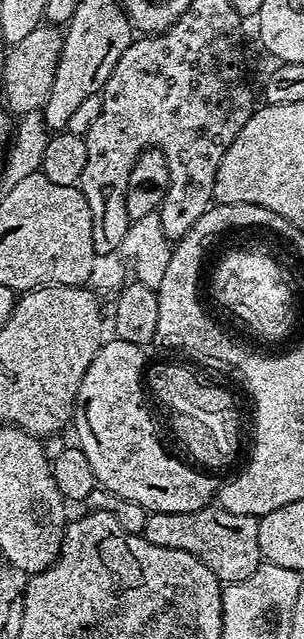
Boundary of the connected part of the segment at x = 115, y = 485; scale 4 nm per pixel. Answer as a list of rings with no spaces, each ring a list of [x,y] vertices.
[[[106,340],[97,350],[95,359],[91,359],[91,367],[83,375],[77,392],[77,404],[73,407],[72,428],[77,428],[76,444],[87,455],[91,462],[91,471],[95,471],[95,479],[100,488],[111,491],[115,495],[123,495],[123,499],[131,499],[142,505],[146,511],[155,513],[182,513],[183,511],[199,511],[206,508],[214,500],[215,484],[208,477],[208,472],[184,465],[177,457],[172,457],[161,446],[157,438],[157,429],[153,426],[153,417],[145,406],[147,389],[143,384],[146,376],[146,350],[135,343]]]

